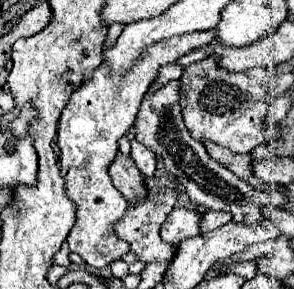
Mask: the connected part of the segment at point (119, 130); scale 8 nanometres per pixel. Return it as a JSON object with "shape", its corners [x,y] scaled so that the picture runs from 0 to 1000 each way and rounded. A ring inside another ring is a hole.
{"shape":[[[697,104],[541,138],[486,166],[480,194],[418,256],[391,256],[364,221],[337,221],[316,242],[310,277],[282,284],[235,332],[235,353],[214,374],[194,436],[194,505],[207,519],[207,609],[228,630],[235,685],[262,706],[262,768],[228,817],[228,844],[235,865],[269,879],[303,920],[357,927],[439,872],[432,837],[405,830],[391,803],[378,803],[391,761],[418,754],[418,734],[432,727],[432,692],[378,637],[364,595],[405,512],[405,478],[452,436],[459,401],[473,388],[473,360],[493,318],[507,311],[507,291],[527,277],[541,235],[561,221],[588,221],[609,194],[663,166],[718,152],[731,125],[731,104]]]}

